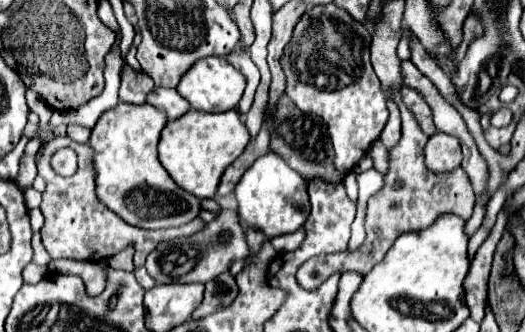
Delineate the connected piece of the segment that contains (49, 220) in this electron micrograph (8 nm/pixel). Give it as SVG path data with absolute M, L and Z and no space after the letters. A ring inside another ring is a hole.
M61 136L49 142L43 142L43 158L37 164L39 176L47 182L47 190L43 194L41 212L45 216L45 224L41 228L43 246L47 248L49 256L53 260L59 258L71 258L71 260L85 260L85 262L101 262L111 258L113 254L95 254L95 252L121 252L127 246L135 248L135 266L143 266L145 258L155 250L159 242L167 242L179 236L193 236L195 232L203 230L207 224L201 218L195 218L191 224L179 226L179 228L167 228L167 230L141 230L137 226L127 224L125 220L119 220L105 204L99 202L95 194L95 166L93 166L93 148L89 144L79 144L71 140L69 136ZM61 148L73 148L79 156L79 168L73 176L65 178L59 176L51 168L51 158Z

